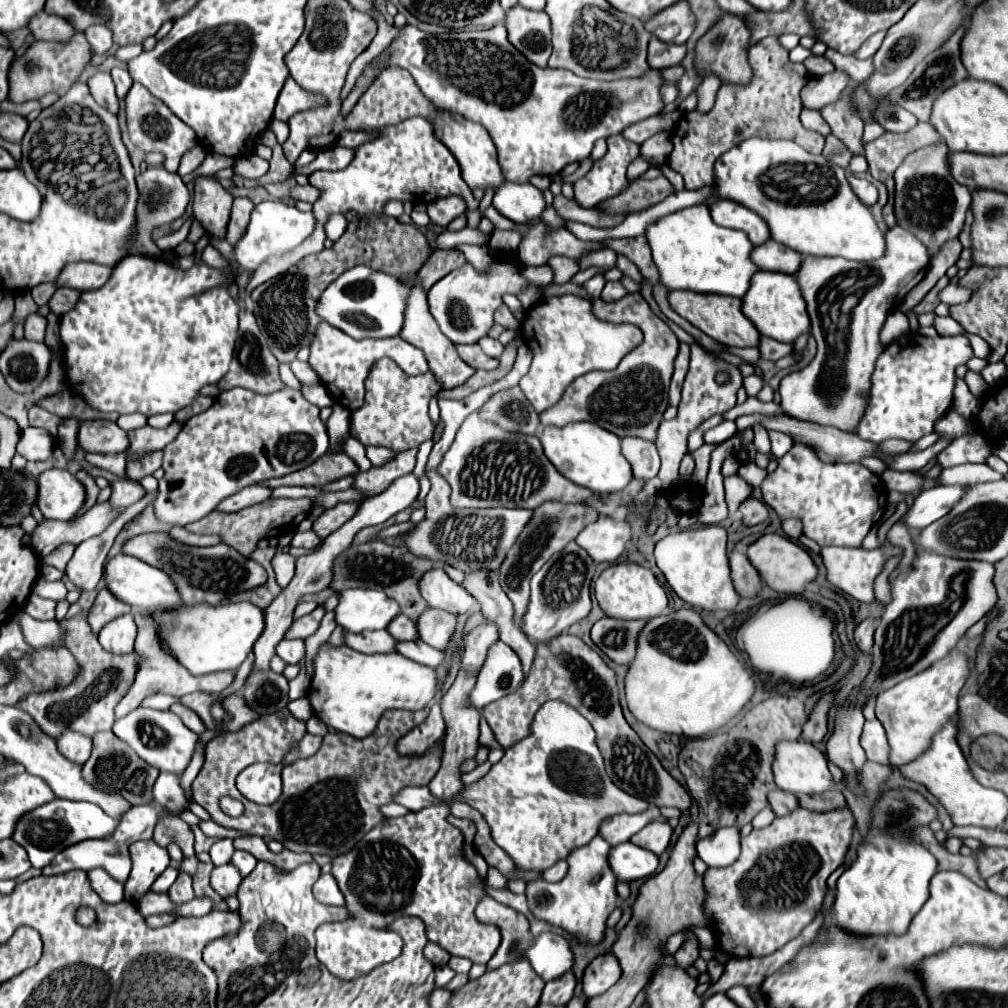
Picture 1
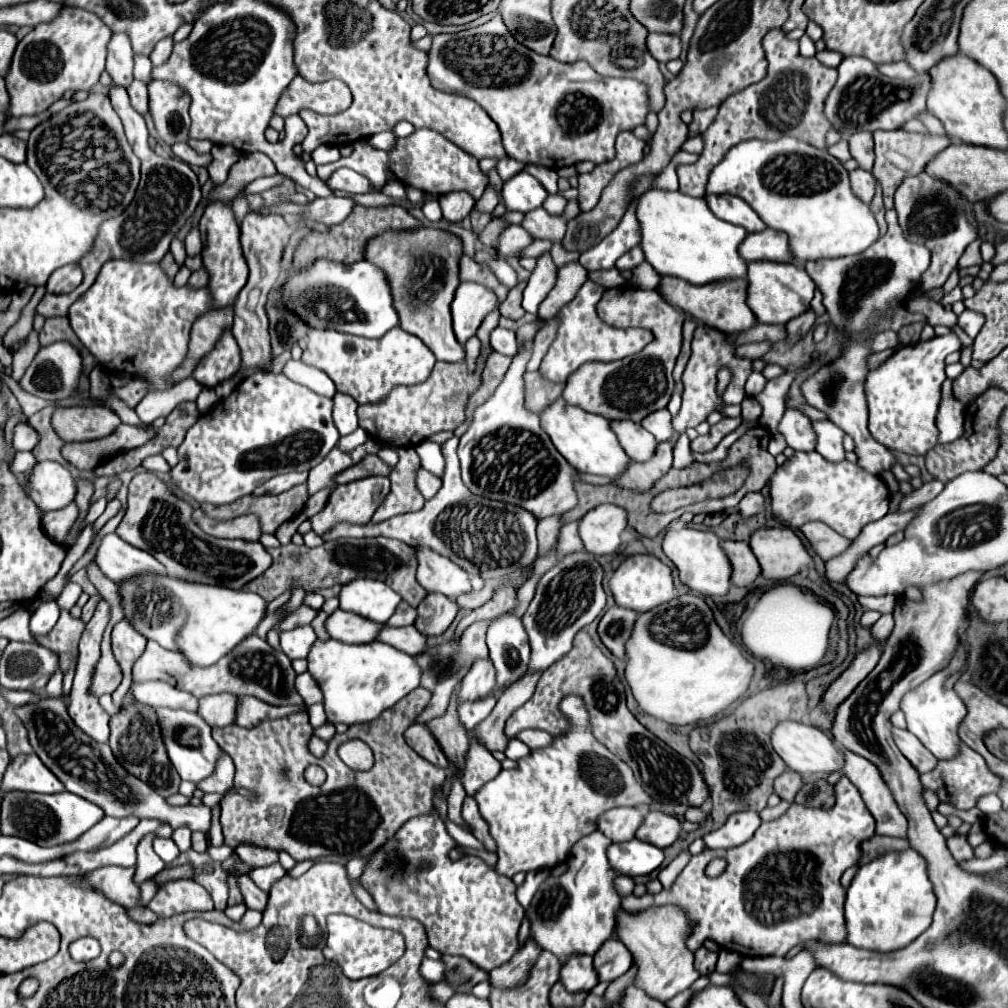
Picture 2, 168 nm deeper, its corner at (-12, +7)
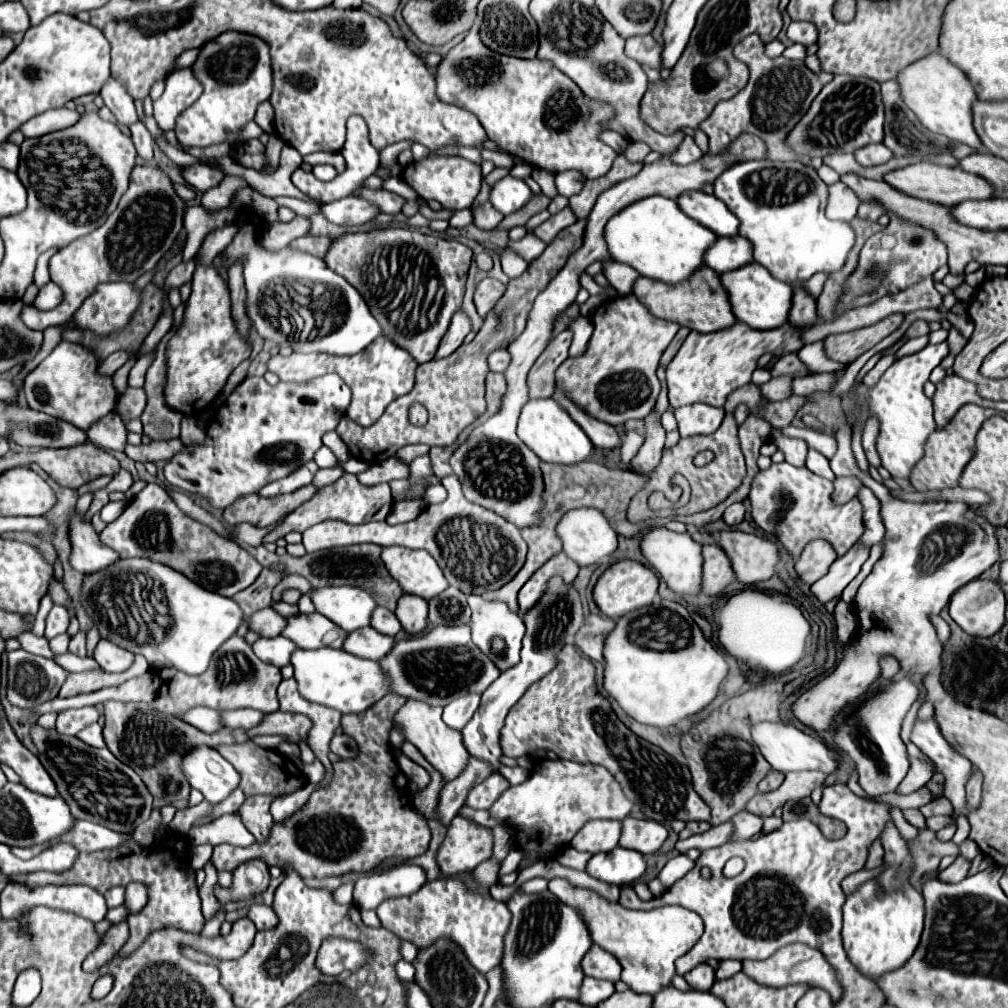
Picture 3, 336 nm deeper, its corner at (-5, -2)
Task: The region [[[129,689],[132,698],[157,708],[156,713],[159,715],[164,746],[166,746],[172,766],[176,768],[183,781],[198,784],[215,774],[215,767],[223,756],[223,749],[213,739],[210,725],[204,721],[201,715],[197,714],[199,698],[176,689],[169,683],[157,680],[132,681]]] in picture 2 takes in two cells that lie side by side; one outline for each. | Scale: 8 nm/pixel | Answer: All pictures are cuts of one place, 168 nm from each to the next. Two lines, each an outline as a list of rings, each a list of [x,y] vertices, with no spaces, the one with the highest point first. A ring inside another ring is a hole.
[[[132,681],[129,689],[132,698],[151,707],[183,709],[190,712],[197,712],[199,709],[199,698],[163,681]]]
[[[157,708],[156,713],[159,715],[164,746],[180,778],[198,784],[215,774],[215,767],[223,756],[223,749],[216,744],[211,735],[211,727],[204,718],[197,712],[183,709]]]

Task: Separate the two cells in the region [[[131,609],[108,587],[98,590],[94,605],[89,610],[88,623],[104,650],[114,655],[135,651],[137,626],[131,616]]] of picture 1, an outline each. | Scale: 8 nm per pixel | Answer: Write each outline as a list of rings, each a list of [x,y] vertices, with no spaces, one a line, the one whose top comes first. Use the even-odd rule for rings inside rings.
[[[108,587],[98,590],[98,595],[94,600],[94,605],[89,610],[88,623],[92,627],[94,634],[100,633],[102,627],[110,620],[118,616],[131,613],[132,607],[123,600],[119,600]]]
[[[131,613],[118,616],[106,623],[97,638],[102,648],[114,655],[122,655],[135,651],[137,626]]]

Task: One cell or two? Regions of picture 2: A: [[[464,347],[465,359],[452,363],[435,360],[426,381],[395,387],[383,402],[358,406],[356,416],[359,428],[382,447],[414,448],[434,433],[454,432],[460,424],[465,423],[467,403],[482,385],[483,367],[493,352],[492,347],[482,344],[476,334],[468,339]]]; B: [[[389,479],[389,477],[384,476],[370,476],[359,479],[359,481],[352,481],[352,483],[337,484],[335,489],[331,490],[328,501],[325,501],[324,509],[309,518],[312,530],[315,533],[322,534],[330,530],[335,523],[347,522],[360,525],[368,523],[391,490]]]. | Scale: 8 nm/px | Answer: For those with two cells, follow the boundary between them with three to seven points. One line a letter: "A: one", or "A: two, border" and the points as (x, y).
A: two, border (482, 344), (472, 370), (466, 366), (465, 358)
B: one

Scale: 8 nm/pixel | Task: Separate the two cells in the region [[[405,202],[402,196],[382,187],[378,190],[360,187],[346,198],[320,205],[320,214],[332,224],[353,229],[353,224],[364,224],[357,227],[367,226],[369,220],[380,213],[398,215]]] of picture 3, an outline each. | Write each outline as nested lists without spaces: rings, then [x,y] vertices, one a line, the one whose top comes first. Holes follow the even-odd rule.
[[[360,187],[352,191],[352,195],[355,198],[369,201],[370,204],[376,205],[379,208],[380,213],[387,213],[389,215],[398,215],[398,213],[401,213],[403,204],[406,202],[402,196],[382,187],[378,188],[378,190]]]
[[[350,195],[320,205],[320,214],[323,214],[332,224],[353,229],[353,224],[364,224],[364,226],[357,227],[367,226],[369,220],[380,214],[380,210],[376,205],[370,204],[369,201]]]

